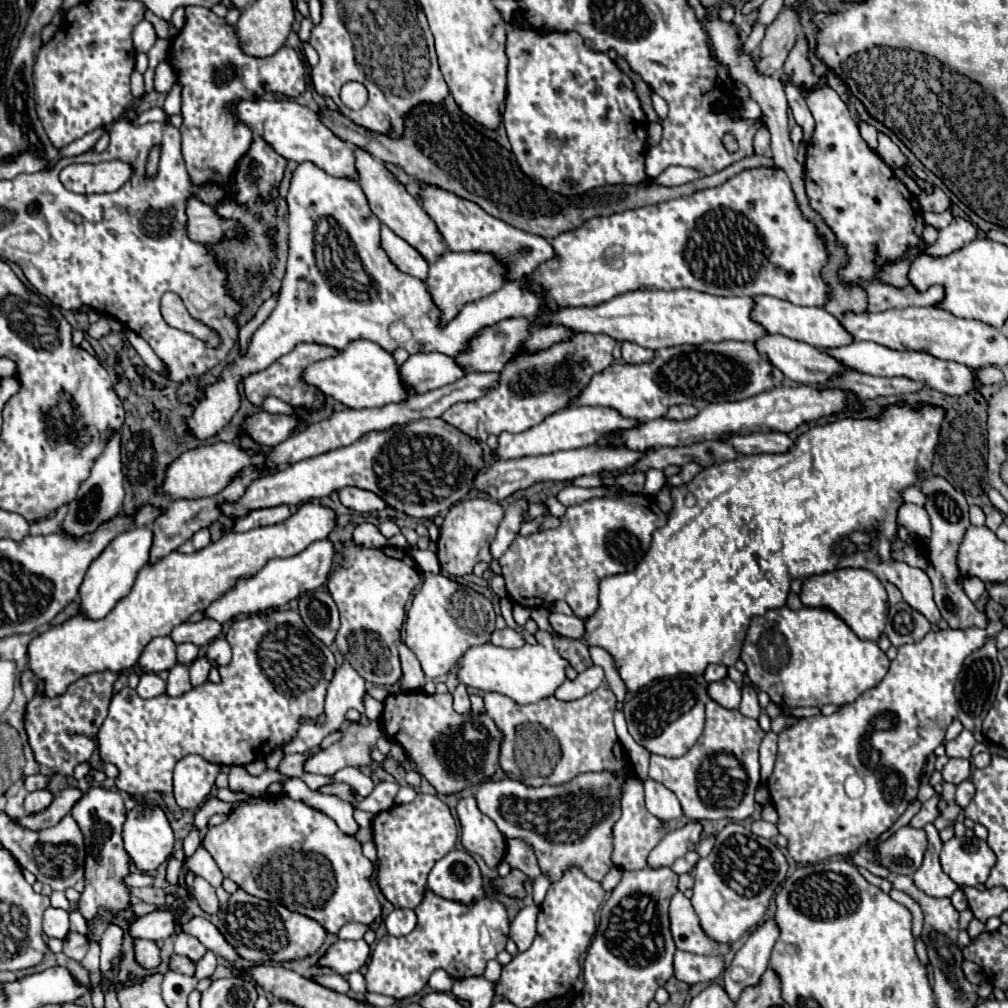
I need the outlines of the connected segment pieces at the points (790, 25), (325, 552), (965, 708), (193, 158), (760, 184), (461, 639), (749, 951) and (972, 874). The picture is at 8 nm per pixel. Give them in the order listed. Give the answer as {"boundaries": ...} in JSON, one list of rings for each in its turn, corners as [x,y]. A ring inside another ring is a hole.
{"boundaries":[[[[783,10],[765,30],[765,38],[757,52],[757,72],[763,76],[779,74],[781,66],[795,46],[795,36],[801,32],[795,10]]],[[[319,540],[319,542],[313,542],[311,546],[307,546],[297,556],[269,560],[263,566],[263,570],[259,570],[255,576],[239,580],[229,592],[225,592],[221,598],[211,602],[203,614],[205,614],[205,618],[213,618],[213,620],[225,624],[225,622],[233,620],[237,614],[257,614],[257,612],[263,612],[269,608],[283,606],[283,604],[295,600],[297,596],[301,596],[303,592],[311,592],[327,582],[327,576],[329,576],[331,564],[333,564],[333,554],[335,554],[333,544],[329,540]]],[[[987,642],[981,650],[973,652],[963,668],[961,674],[957,678],[957,686],[955,686],[955,696],[957,696],[957,704],[959,704],[959,720],[963,722],[963,726],[971,732],[977,732],[981,728],[981,722],[985,720],[985,714],[989,712],[989,708],[995,702],[995,694],[997,694],[997,686],[999,686],[999,678],[1001,678],[1001,666],[997,660],[997,648],[995,642]]],[[[187,6],[187,22],[171,44],[171,64],[183,84],[183,160],[193,186],[225,186],[237,170],[237,162],[249,152],[253,132],[237,124],[227,106],[237,100],[255,100],[265,92],[278,92],[295,98],[305,90],[303,62],[299,52],[283,46],[269,58],[245,56],[235,30],[207,8]]],[[[781,168],[743,170],[717,188],[699,190],[691,196],[655,206],[625,210],[621,214],[611,214],[609,218],[593,218],[593,222],[583,222],[577,230],[559,234],[551,244],[557,258],[545,262],[533,276],[535,284],[543,284],[547,288],[547,302],[551,308],[595,306],[611,300],[615,294],[641,288],[691,288],[715,296],[767,294],[799,306],[823,306],[827,298],[827,286],[821,280],[821,268],[827,260],[825,244],[817,236],[815,226],[809,220],[803,220],[791,192],[789,178]],[[613,246],[623,248],[623,252],[615,256],[623,262],[621,268],[615,268],[615,258],[607,256]]],[[[423,574],[423,586],[415,594],[405,622],[405,644],[419,658],[427,680],[449,674],[469,646],[487,644],[495,630],[493,604],[465,586],[441,576]]],[[[773,920],[753,930],[741,950],[735,954],[731,966],[725,970],[725,992],[733,1002],[741,996],[745,986],[757,986],[757,978],[765,974],[773,944],[779,938],[779,930]]],[[[951,838],[943,844],[941,866],[943,872],[959,886],[979,886],[989,878],[997,856],[981,838]]]]}

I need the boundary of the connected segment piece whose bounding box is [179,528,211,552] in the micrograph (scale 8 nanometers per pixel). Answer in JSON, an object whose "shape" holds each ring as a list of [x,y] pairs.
{"shape":[[[201,528],[197,534],[193,534],[193,538],[189,538],[183,546],[179,546],[179,552],[197,552],[209,544],[211,544],[211,534],[207,528]]]}

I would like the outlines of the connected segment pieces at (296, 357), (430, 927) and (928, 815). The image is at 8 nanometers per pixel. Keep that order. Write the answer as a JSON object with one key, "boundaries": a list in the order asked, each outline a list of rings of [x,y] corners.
{"boundaries":[[[[299,344],[297,350],[289,352],[289,356],[281,356],[277,362],[271,364],[271,368],[265,368],[261,372],[255,372],[251,376],[247,376],[243,380],[243,388],[245,388],[245,396],[249,398],[249,402],[253,402],[255,406],[261,406],[263,398],[267,396],[275,396],[291,406],[303,406],[303,408],[321,408],[323,406],[323,394],[313,388],[313,386],[307,386],[301,382],[301,372],[305,370],[305,366],[317,362],[317,360],[323,360],[323,358],[329,358],[329,356],[335,356],[337,350],[335,348],[329,348],[329,346],[319,346],[319,344]]],[[[427,890],[423,902],[415,908],[417,928],[403,936],[383,936],[371,952],[371,964],[365,974],[367,990],[385,994],[391,998],[405,998],[421,992],[433,970],[445,970],[451,978],[481,976],[485,964],[501,950],[509,938],[509,918],[501,902],[483,898],[471,906],[463,906],[453,900],[445,900]]],[[[937,784],[937,786],[935,786],[935,796],[933,796],[933,798],[929,798],[927,802],[923,802],[923,806],[921,806],[919,814],[917,814],[917,816],[909,822],[913,828],[923,828],[925,824],[935,822],[935,818],[939,816],[939,800],[941,800],[941,790],[943,790],[943,786],[941,786],[941,784]]]]}

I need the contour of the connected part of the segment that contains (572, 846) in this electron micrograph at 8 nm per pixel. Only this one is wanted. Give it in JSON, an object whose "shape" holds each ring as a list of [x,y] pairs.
{"shape":[[[589,772],[573,778],[563,786],[541,786],[529,788],[523,782],[511,778],[487,778],[477,788],[477,806],[483,814],[487,814],[497,828],[505,834],[505,838],[523,840],[531,850],[537,854],[537,862],[541,872],[551,880],[557,882],[565,870],[577,866],[583,874],[593,880],[603,880],[603,876],[613,868],[611,862],[611,826],[617,822],[621,808],[619,808],[619,786],[621,780],[611,772]]]}

